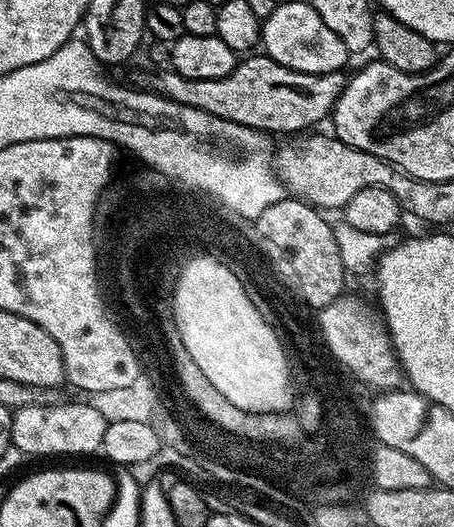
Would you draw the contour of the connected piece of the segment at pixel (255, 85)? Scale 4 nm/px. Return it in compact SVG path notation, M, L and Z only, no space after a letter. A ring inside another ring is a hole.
M249 54L238 63L231 74L227 74L223 78L199 78L196 80L184 77L178 72L166 70L166 72L155 73L150 78L150 86L148 87L154 93L160 94L176 105L197 107L220 119L241 123L243 126L253 127L261 132L301 134L305 132L304 128L319 123L324 116L326 119L332 113L333 108L337 105L337 99L341 96L341 91L345 89L346 79L344 71L311 74L310 72L291 70L264 54Z

